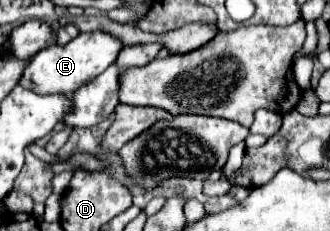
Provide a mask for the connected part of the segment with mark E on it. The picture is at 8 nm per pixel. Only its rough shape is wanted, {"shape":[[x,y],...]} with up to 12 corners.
{"shape":[[82,32],[30,60],[24,88],[66,92],[116,62],[122,40]]}

